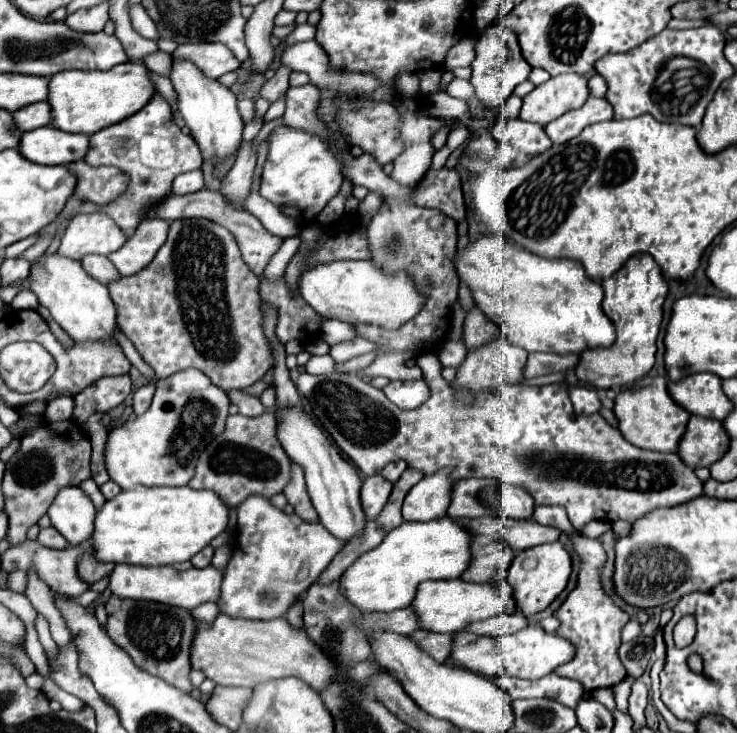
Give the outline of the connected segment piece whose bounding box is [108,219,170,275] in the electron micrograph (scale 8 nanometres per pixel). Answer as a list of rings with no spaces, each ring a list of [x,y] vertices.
[[[144,219],[144,223],[138,225],[136,233],[124,243],[124,247],[110,253],[108,259],[114,263],[120,275],[142,271],[164,245],[168,227],[170,223],[164,219]]]

